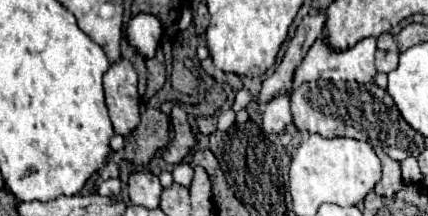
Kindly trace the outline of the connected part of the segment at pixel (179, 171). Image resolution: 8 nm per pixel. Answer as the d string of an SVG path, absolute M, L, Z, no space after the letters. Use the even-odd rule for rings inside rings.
M184 161L184 163L180 163L180 165L174 167L172 175L174 175L174 183L178 183L182 187L190 187L192 177L194 177L194 169Z

